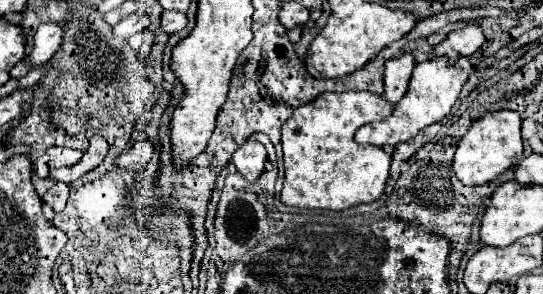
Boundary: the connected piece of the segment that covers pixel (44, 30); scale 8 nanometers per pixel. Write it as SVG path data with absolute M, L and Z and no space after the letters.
M41 24L37 28L35 34L35 44L33 44L33 52L31 52L31 68L37 68L39 64L47 62L61 44L61 36L63 36L63 26L61 24Z

